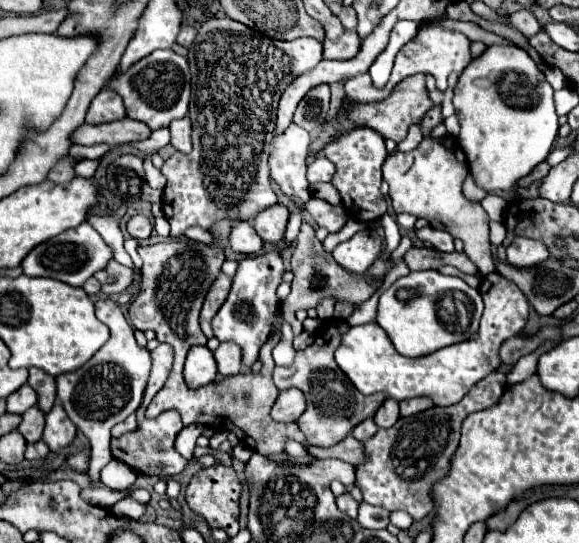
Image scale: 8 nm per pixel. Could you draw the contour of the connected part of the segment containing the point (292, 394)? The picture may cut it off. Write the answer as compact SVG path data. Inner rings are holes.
M289 388L279 394L271 410L271 418L275 418L275 422L295 422L303 414L305 408L307 404L305 404L303 392L297 388Z

